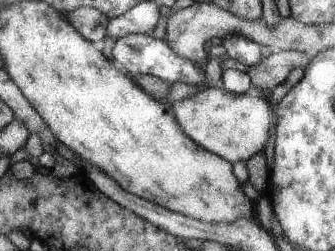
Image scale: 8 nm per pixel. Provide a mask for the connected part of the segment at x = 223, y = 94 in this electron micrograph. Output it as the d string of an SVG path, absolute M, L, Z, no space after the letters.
M221 85L207 88L191 98L175 101L169 108L176 115L177 122L185 134L213 154L229 162L247 162L252 156L260 155L269 140L269 132L276 129L279 115L276 106L271 105L271 96L265 96L263 89L251 85L247 92L235 94Z

